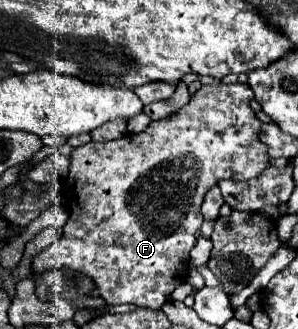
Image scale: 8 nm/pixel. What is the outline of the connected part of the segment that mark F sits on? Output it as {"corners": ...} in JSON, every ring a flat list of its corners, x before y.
{"corners":[[248,84,202,86,176,116,152,122,140,134,124,134,118,140,88,142,76,148,70,156,70,218,64,224,64,236,40,252,32,260,32,268,78,270,96,282,100,296,108,304,134,304,154,310,166,304,174,288,186,280,188,256,202,226,200,204,208,188,218,184,220,178,256,178,268,166,266,146,258,140,262,122,248,104,252,98,254,94]]}

